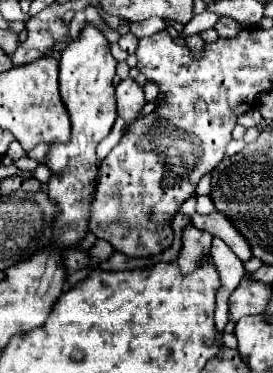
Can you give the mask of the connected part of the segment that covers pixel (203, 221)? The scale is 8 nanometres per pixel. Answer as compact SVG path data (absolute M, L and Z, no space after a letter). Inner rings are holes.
M191 214L191 224L197 228L205 228L207 232L211 232L213 236L221 238L243 262L247 262L251 258L249 252L249 244L245 244L243 236L233 228L233 224L229 224L229 220L221 214L209 214L209 216L201 216L201 214Z

